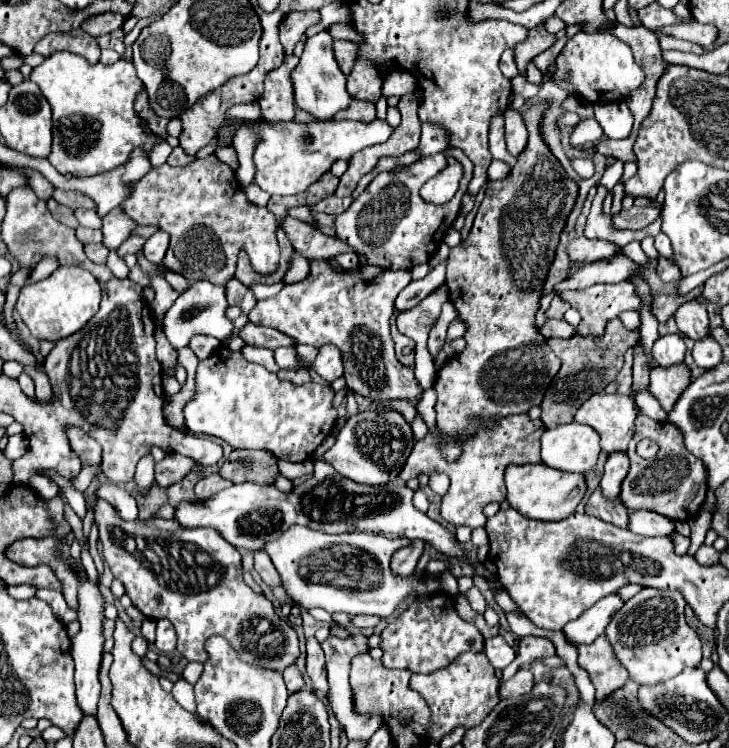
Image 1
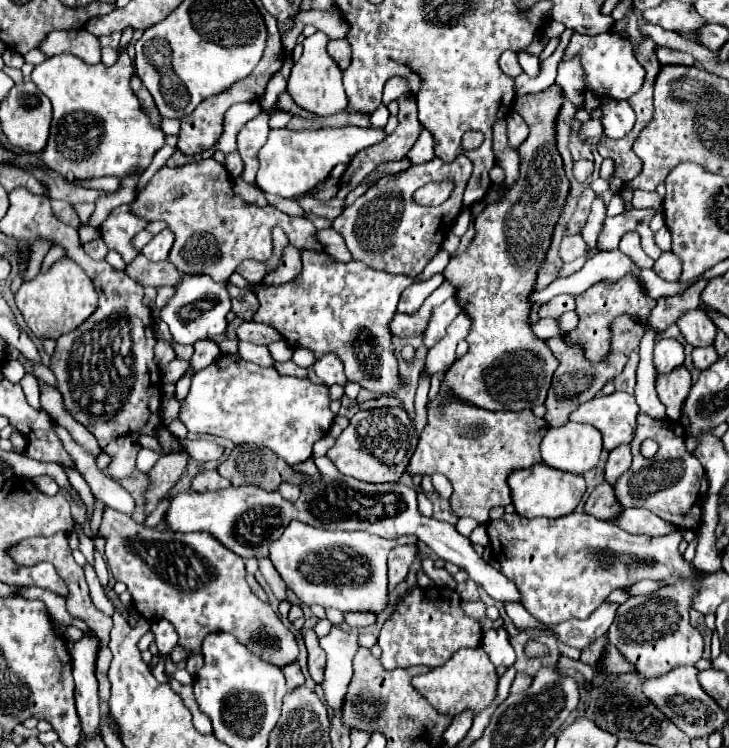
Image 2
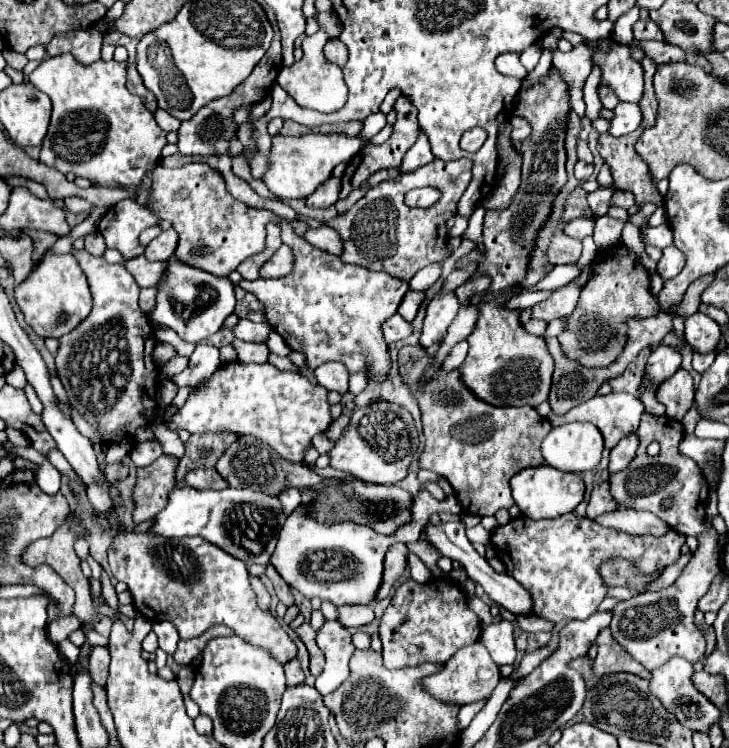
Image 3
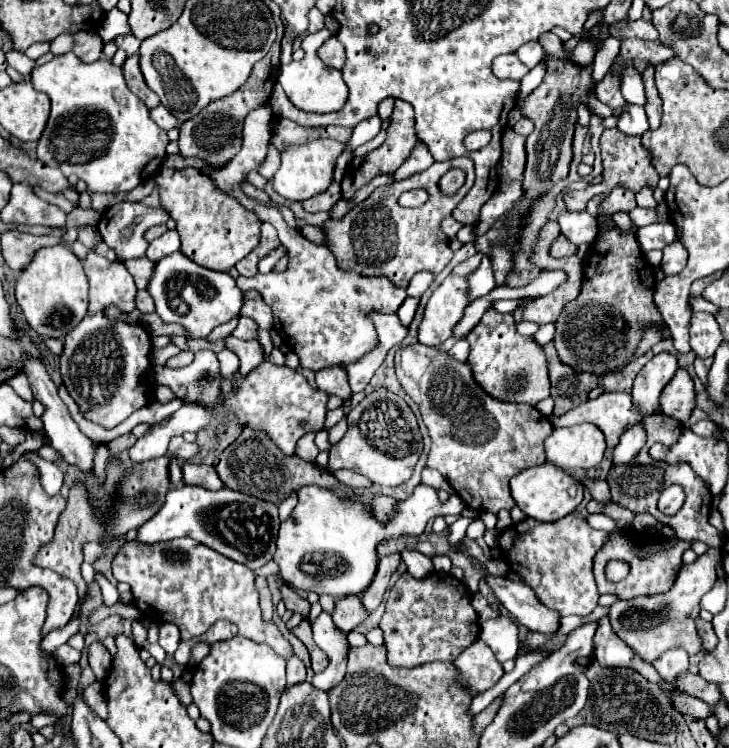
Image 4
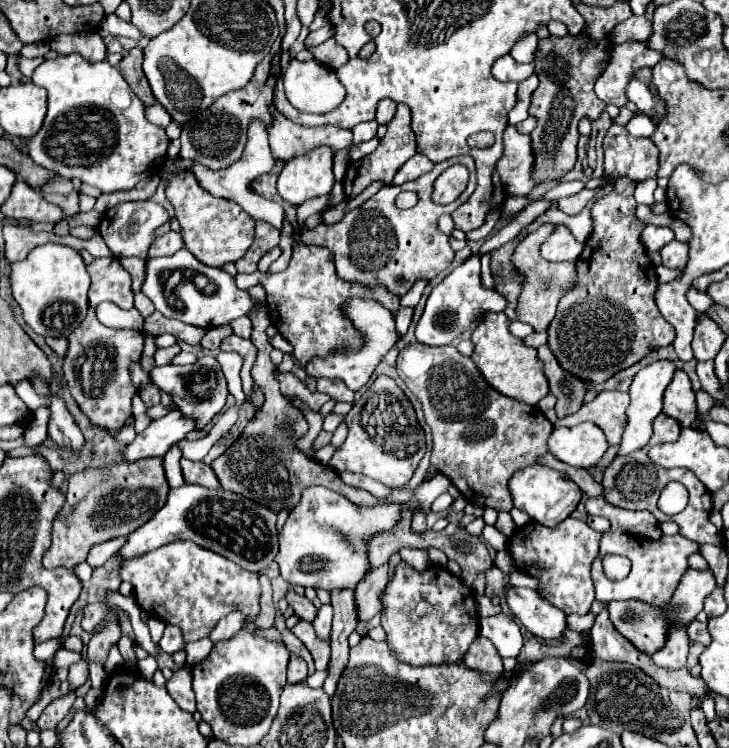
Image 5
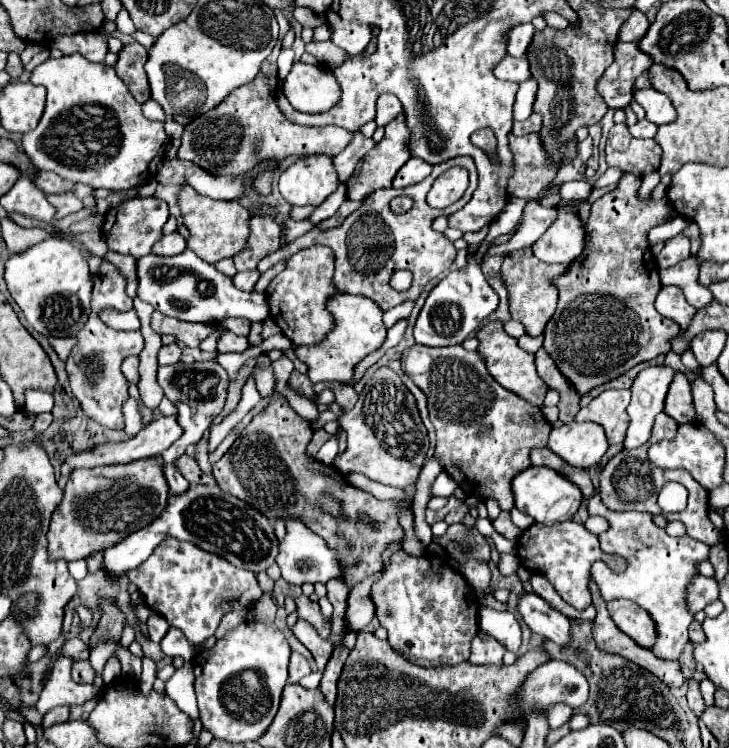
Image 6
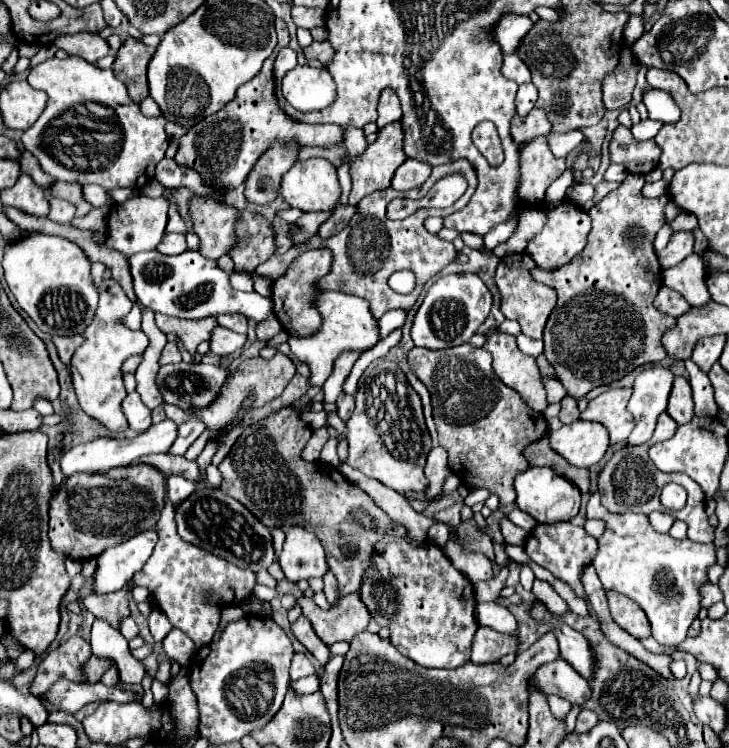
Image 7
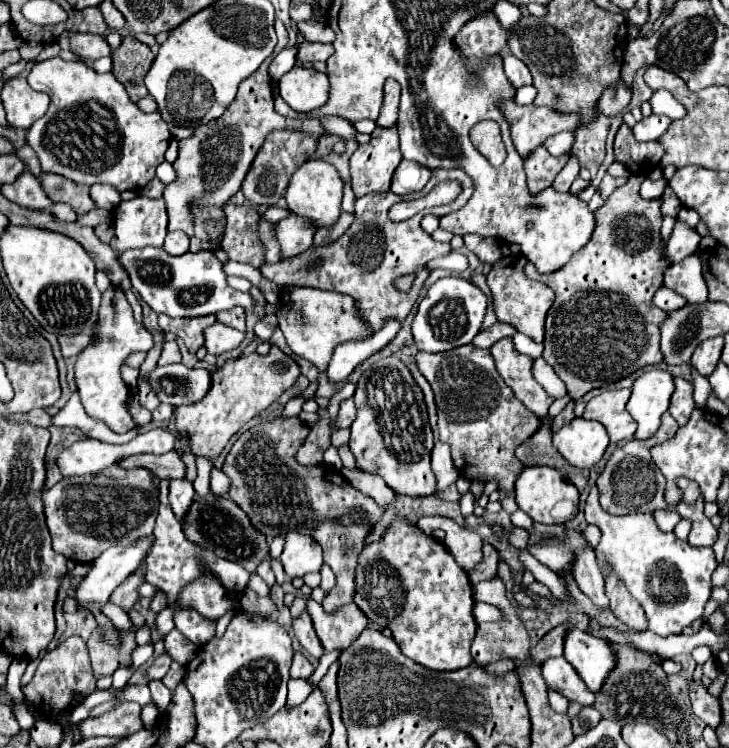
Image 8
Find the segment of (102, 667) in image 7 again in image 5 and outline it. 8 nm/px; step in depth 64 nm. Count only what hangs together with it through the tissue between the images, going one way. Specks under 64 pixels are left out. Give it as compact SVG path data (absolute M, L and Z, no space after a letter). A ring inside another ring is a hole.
M80 660L78 664L72 664L70 674L68 674L68 680L70 680L70 684L74 684L76 688L82 686L82 684L88 680L88 664L86 664L84 660Z

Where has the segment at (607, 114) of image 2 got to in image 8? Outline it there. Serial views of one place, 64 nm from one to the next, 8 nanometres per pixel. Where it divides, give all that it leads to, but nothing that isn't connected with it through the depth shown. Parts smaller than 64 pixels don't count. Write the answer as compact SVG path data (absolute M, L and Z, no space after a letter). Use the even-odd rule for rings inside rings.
M650 114L648 118L636 122L636 126L632 130L634 130L636 140L658 140L668 130L670 124L672 124L672 120L668 120L668 116Z

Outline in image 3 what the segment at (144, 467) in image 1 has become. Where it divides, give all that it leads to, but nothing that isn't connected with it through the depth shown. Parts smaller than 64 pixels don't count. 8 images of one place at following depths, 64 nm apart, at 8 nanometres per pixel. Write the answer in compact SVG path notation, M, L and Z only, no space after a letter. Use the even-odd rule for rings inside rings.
M152 438L148 442L138 442L134 444L134 448L130 450L130 458L136 466L148 466L152 464L156 458L162 456L162 446L158 442L158 438Z

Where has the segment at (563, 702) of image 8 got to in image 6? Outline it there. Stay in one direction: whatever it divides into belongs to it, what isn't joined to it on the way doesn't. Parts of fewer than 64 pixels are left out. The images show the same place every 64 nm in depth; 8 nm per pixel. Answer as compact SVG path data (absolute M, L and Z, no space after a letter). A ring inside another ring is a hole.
M552 704L548 710L548 720L552 728L560 728L572 716L572 708L568 704Z

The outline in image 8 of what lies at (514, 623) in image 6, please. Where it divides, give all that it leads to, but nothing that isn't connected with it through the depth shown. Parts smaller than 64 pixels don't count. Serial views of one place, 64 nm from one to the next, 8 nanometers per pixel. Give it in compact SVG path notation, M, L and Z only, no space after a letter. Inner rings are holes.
M476 602L474 608L472 608L472 614L478 622L488 622L488 620L500 620L502 618L502 612L498 608L494 608L492 604L486 604L486 602Z

